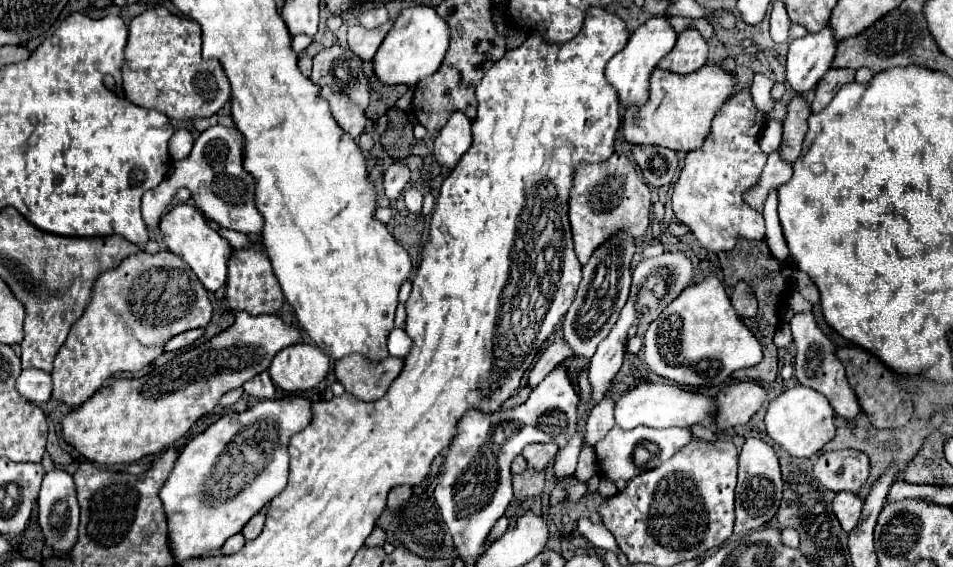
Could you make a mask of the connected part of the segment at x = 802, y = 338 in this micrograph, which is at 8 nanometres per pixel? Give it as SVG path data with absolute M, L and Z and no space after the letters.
M799 312L791 318L789 326L791 326L791 332L793 332L793 344L795 344L795 376L797 376L797 380L803 386L821 392L839 416L843 416L847 420L855 418L859 414L859 402L857 402L849 382L847 382L843 364L835 358L835 346L817 328L817 324L813 320L813 314L811 312Z

